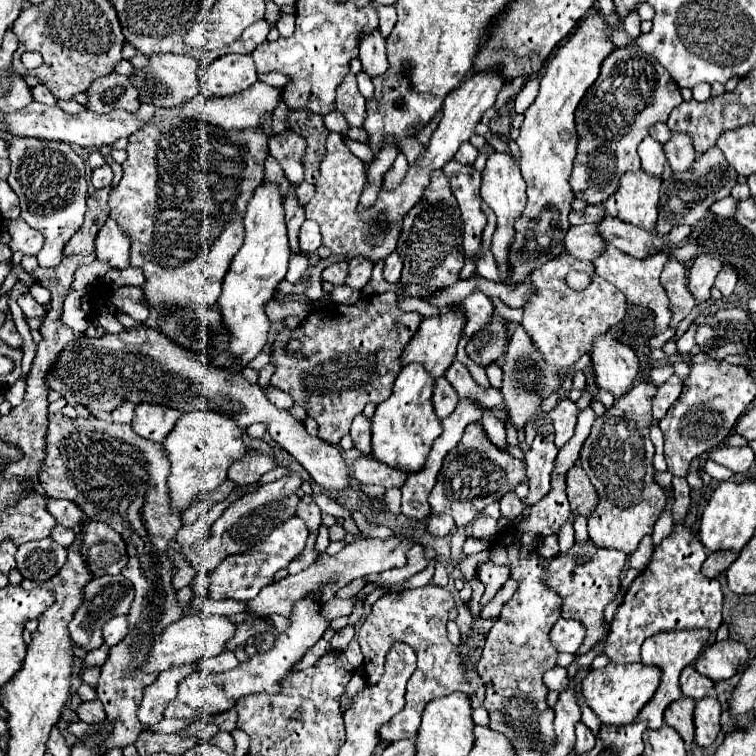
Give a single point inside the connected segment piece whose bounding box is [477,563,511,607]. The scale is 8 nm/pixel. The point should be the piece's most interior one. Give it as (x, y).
(493, 576)

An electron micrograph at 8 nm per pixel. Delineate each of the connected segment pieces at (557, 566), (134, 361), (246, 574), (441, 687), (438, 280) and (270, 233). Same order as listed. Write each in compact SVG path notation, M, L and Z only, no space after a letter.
M591 541L575 543L567 553L557 553L553 559L549 559L545 571L545 583L547 587L553 587L553 591L563 599L561 605L561 617L565 619L577 619L585 627L585 639L575 655L583 655L585 651L591 651L601 639L607 637L607 625L603 619L603 609L619 591L619 575L623 571L623 565L627 561L627 555L617 549L603 549L595 547Z
M131 327L121 333L105 333L103 337L93 339L77 335L59 353L59 359L51 365L45 381L49 389L59 391L65 399L73 399L75 403L87 407L91 413L99 415L111 413L119 405L129 401L133 405L165 405L181 413L215 411L231 417L241 427L263 421L269 427L271 439L279 447L289 451L317 485L321 485L323 489L343 489L349 483L347 465L335 445L329 445L319 437L311 437L301 421L297 421L289 411L271 405L261 387L247 383L241 371L233 373L229 365L211 367L199 353L177 347L173 339L157 329Z
M291 517L289 521L275 527L273 533L269 533L259 545L247 549L245 553L227 556L213 573L209 575L197 575L193 579L193 599L205 601L205 599L235 599L235 601L249 601L253 599L263 587L267 587L273 581L273 575L279 569L285 569L295 557L301 555L305 549L309 529L305 527L303 519Z
M433 583L419 587L419 589L409 589L401 595L385 595L379 601L373 603L371 613L367 615L365 623L359 629L357 641L361 645L361 653L365 657L363 661L363 677L367 685L375 685L381 675L383 675L383 663L389 647L393 647L397 641L407 643L415 649L417 655L417 669L413 671L409 683L407 683L407 695L405 695L405 707L399 715L391 717L391 723L385 723L379 729L379 743L395 743L401 739L415 739L419 723L421 723L421 713L425 705L431 699L451 695L455 691L461 691L465 695L473 695L473 687L469 685L465 673L465 661L461 653L457 651L455 645L449 643L447 639L447 621L449 621L449 611L455 607L453 595L437 587Z
M433 171L431 185L427 187L423 199L405 215L403 231L397 243L397 253L403 261L403 271L399 279L403 285L403 293L425 299L431 293L453 285L459 279L459 271L463 269L465 263L461 237L463 237L461 211L451 193L449 179L445 177L443 171Z
M263 183L255 189L253 197L247 203L245 213L245 241L241 249L231 259L227 275L223 279L223 289L217 299L223 325L229 331L229 355L239 359L245 369L265 347L269 333L269 319L265 315L265 305L275 297L279 283L285 279L287 263L291 257L285 229L285 211L283 199L277 185Z

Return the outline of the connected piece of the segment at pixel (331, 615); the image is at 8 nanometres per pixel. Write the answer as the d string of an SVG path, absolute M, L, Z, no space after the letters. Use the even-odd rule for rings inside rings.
M361 595L359 597L353 597L353 599L339 599L339 597L333 597L331 601L325 603L323 607L323 615L333 621L337 617L345 617L345 615L351 615L353 607L359 603L359 601L365 601Z

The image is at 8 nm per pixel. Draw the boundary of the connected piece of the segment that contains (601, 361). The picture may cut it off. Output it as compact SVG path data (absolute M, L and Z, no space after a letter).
M599 335L599 339L595 339L591 347L591 365L599 387L605 387L615 397L625 395L639 373L635 351L613 335Z

